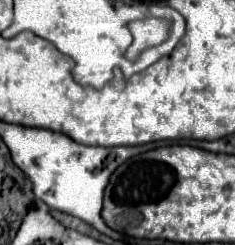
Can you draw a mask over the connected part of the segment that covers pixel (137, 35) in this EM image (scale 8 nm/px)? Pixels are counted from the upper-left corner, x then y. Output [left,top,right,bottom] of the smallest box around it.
[128,21,168,61]

